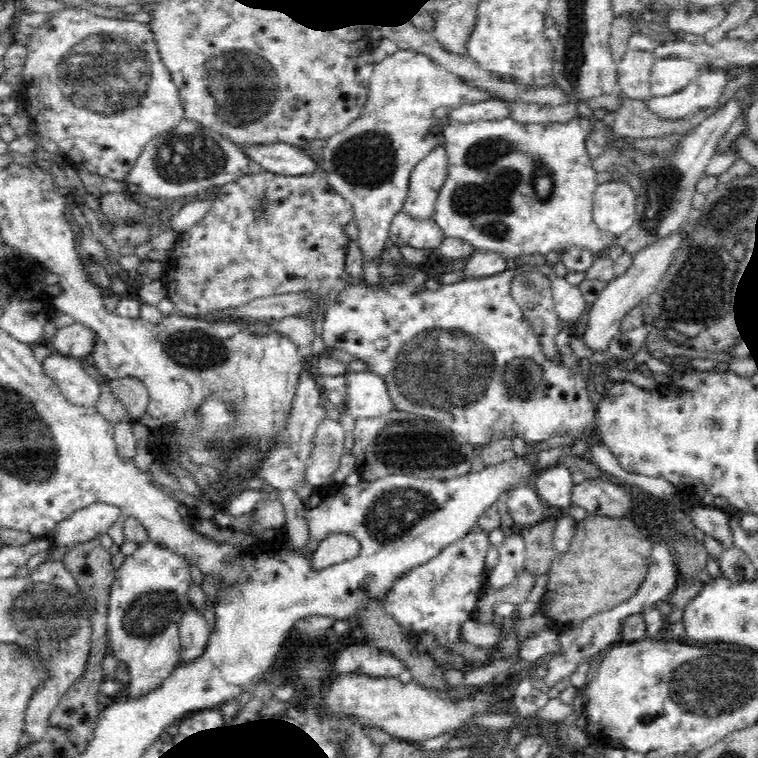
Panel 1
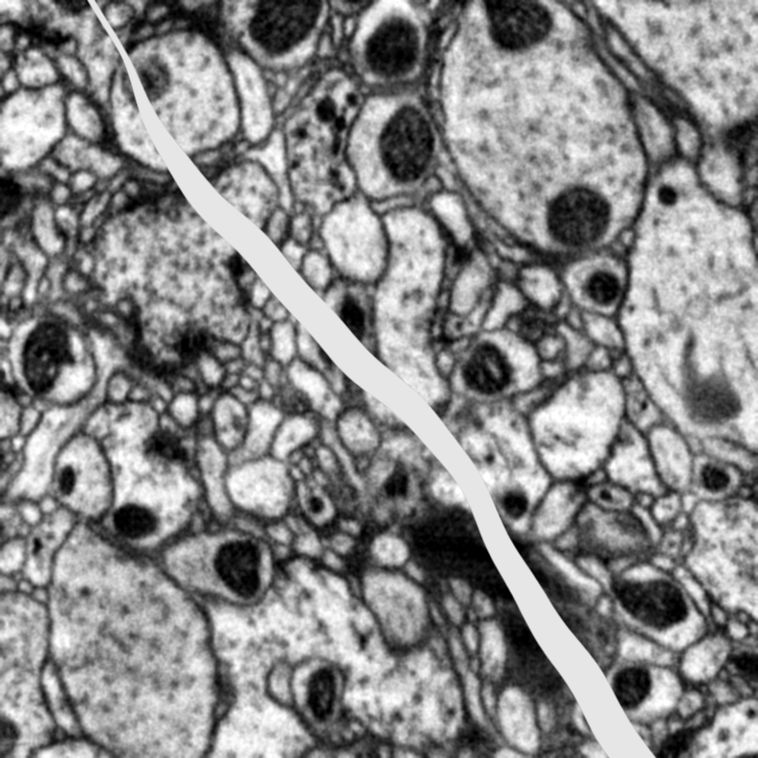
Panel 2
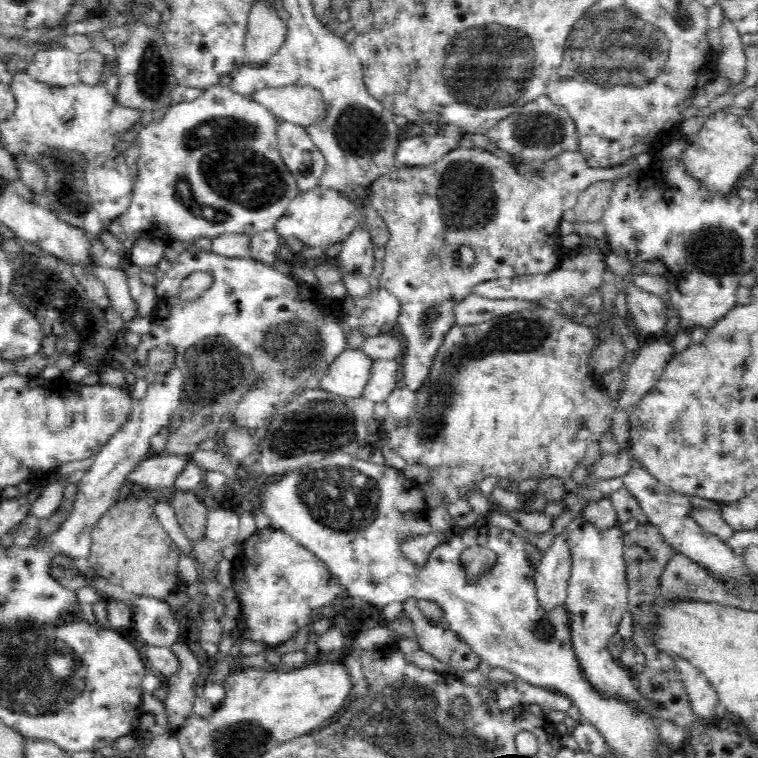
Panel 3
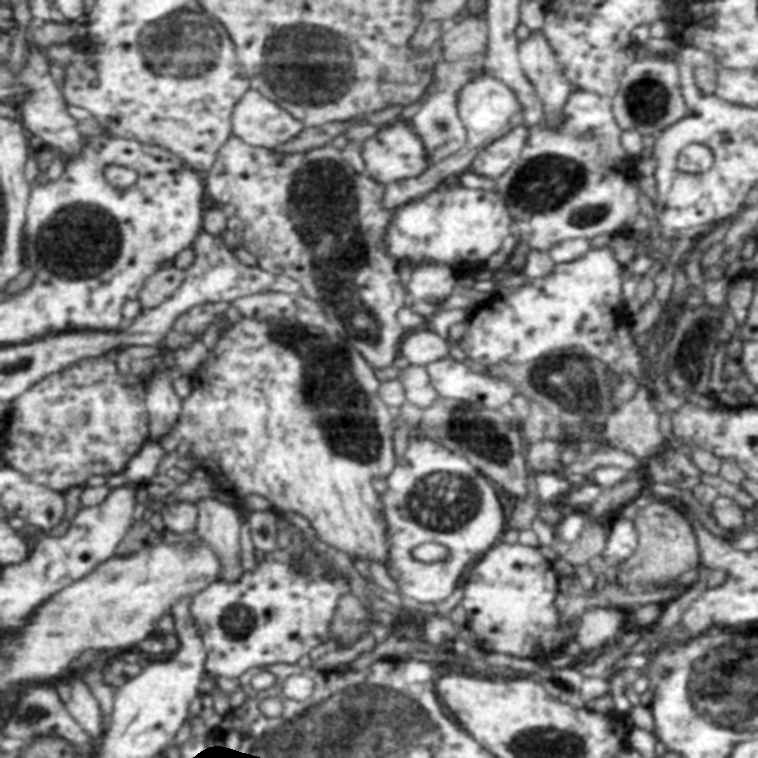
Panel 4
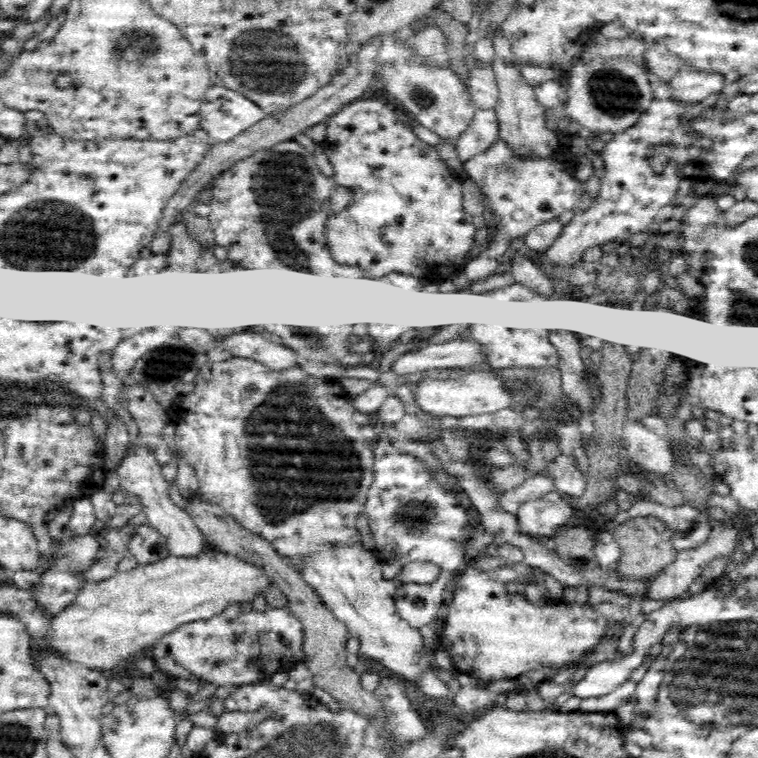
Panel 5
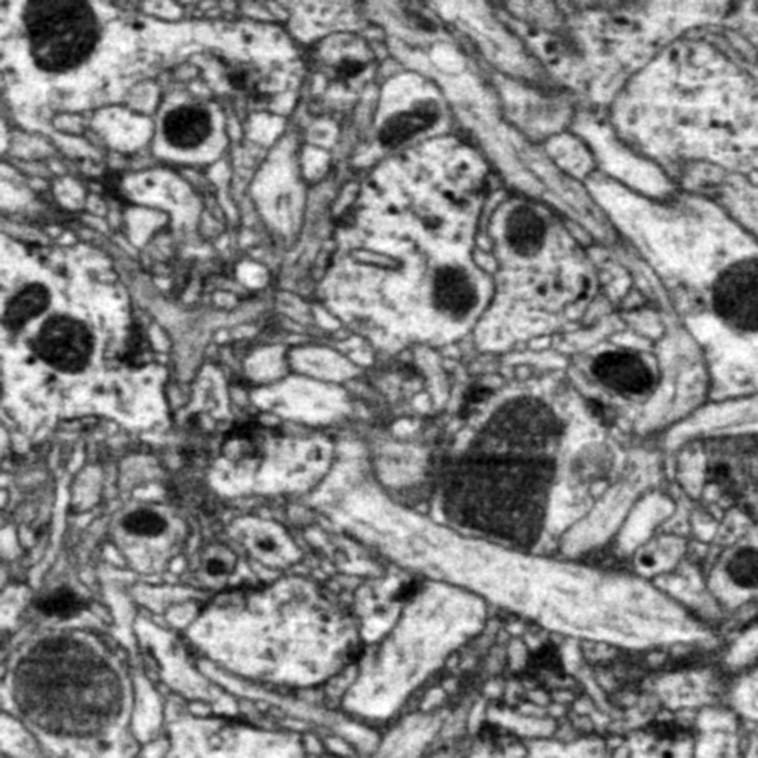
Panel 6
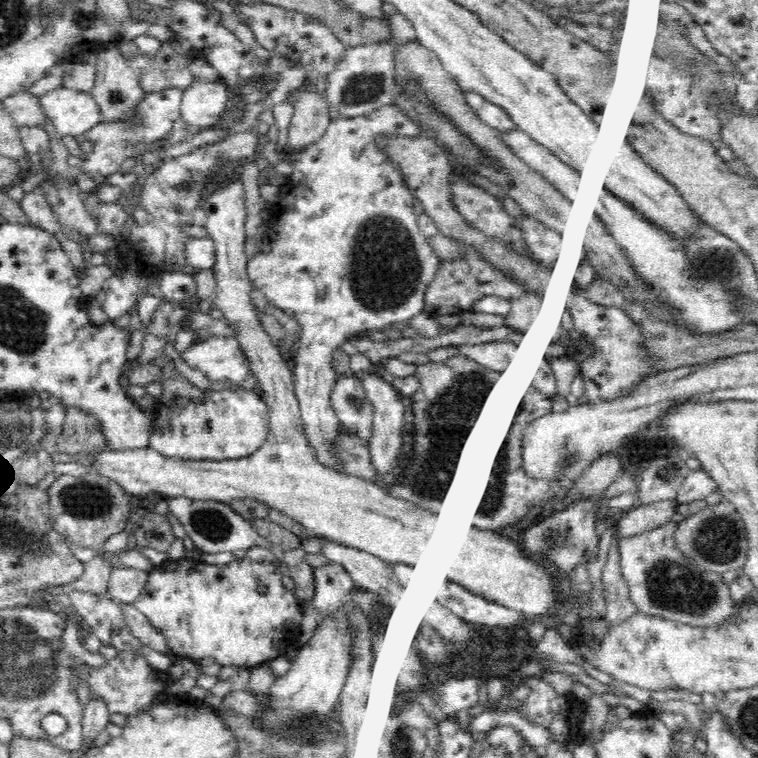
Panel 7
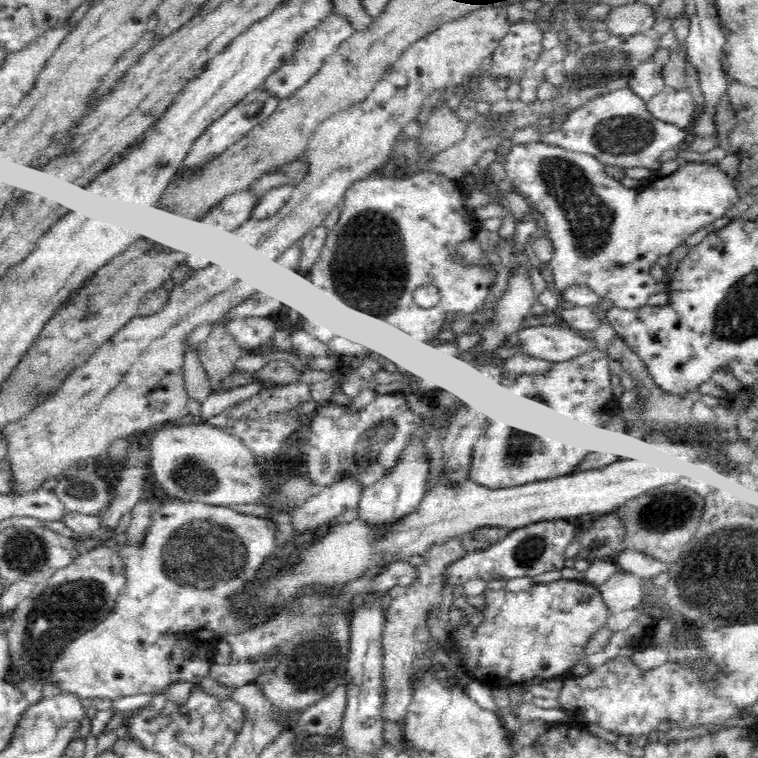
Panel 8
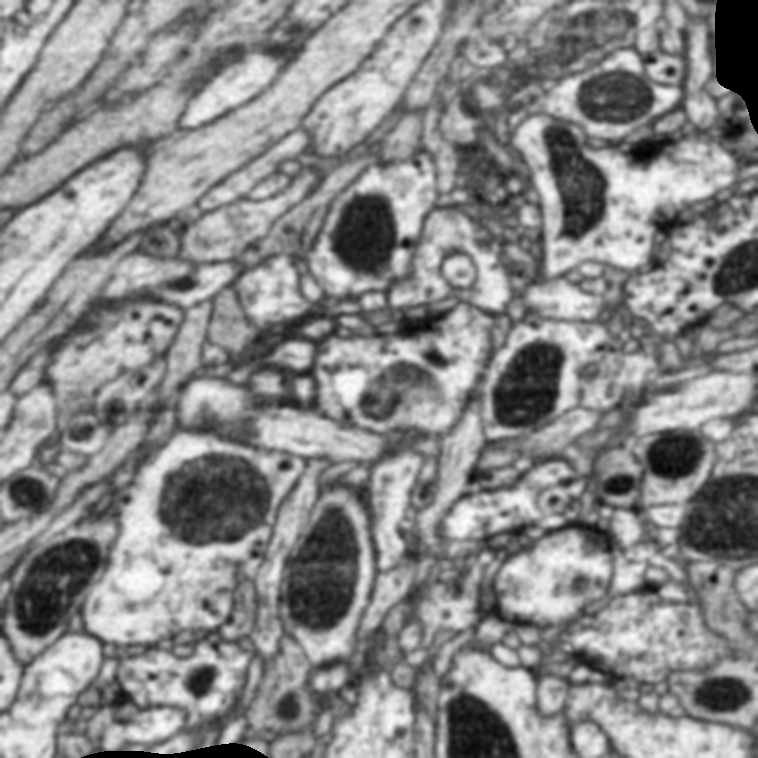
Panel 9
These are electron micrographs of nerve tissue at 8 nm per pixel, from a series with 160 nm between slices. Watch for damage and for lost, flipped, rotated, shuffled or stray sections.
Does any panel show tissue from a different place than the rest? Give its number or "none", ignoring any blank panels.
2

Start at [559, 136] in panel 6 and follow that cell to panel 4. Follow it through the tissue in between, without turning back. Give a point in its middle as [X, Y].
[260, 123]

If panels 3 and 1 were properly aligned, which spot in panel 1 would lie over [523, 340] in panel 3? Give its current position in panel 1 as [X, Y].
[210, 366]

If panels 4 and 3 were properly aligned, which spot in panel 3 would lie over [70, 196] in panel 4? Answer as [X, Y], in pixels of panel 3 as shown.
[723, 209]

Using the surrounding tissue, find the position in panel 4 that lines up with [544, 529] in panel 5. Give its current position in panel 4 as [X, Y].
[570, 520]

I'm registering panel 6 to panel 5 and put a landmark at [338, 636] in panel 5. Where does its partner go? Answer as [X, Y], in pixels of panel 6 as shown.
[460, 647]

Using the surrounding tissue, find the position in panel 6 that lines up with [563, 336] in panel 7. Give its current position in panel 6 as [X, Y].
[601, 361]

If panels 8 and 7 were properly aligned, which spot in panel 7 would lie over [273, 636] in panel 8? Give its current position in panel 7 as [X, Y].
[489, 624]

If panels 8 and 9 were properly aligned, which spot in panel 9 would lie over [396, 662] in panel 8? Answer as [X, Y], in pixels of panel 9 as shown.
[409, 601]

